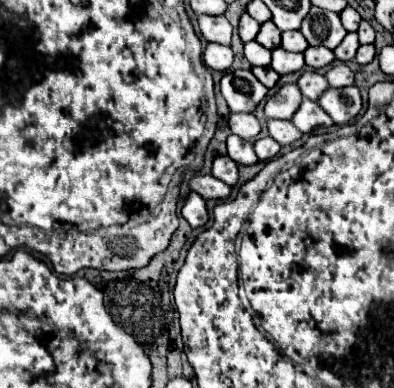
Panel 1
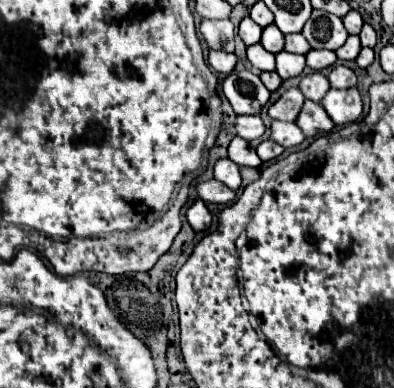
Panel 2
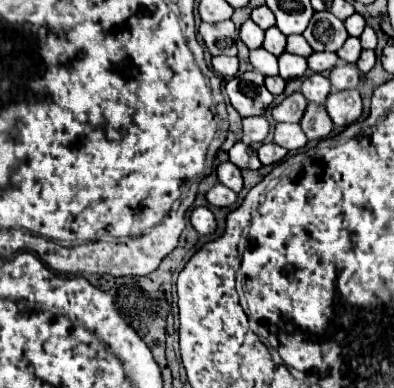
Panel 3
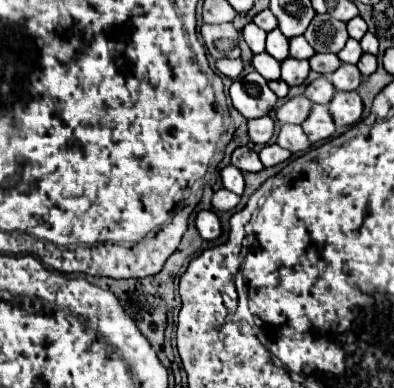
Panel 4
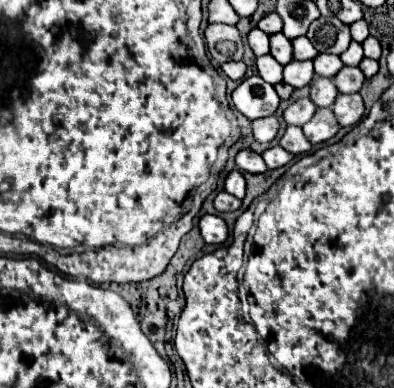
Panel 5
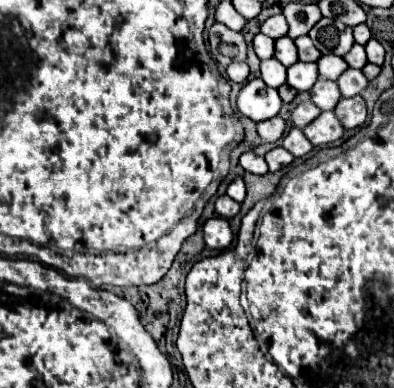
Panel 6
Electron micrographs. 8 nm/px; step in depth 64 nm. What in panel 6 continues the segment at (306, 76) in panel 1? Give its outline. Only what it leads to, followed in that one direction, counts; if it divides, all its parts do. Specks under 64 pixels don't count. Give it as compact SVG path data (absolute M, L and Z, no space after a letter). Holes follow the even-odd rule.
M324 78L316 80L314 88L310 90L310 96L312 96L312 102L316 106L320 106L322 110L334 110L338 100L342 98L338 84L332 82L332 80L324 80Z

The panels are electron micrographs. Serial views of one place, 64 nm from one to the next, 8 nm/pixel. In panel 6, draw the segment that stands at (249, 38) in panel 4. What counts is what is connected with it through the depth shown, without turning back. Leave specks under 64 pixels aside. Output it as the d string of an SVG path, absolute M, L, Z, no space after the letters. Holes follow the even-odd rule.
M256 34L254 36L254 50L260 60L268 60L274 56L274 40L264 34Z

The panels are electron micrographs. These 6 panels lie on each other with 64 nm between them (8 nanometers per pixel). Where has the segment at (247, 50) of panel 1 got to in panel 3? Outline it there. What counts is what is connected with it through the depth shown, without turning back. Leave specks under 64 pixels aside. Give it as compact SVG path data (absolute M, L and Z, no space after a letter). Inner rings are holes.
M264 48L250 50L250 62L264 76L278 76L278 58L266 52Z

